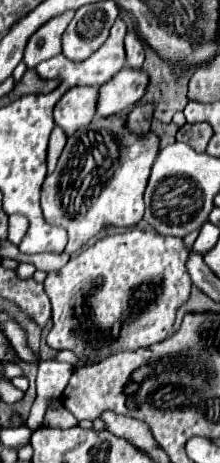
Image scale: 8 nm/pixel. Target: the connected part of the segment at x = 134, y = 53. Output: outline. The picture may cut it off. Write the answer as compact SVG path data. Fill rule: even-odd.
M129 31L125 37L125 51L127 51L127 67L139 69L145 59L145 49L141 39L133 31Z

